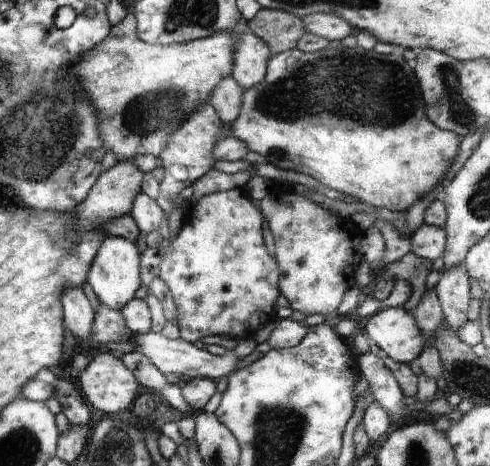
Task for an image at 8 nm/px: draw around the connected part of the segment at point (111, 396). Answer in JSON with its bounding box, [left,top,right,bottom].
[79,349,138,416]

